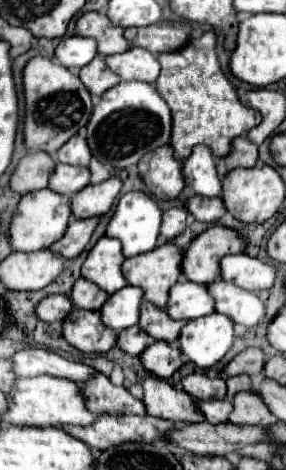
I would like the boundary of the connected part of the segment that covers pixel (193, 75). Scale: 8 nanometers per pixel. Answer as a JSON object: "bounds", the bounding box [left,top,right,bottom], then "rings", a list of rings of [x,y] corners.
{"bounds":[157,31,261,161],"rings":[[[213,31],[203,33],[199,39],[191,39],[185,47],[173,53],[161,53],[161,75],[157,79],[157,91],[173,111],[173,139],[171,147],[177,159],[185,161],[193,147],[205,143],[213,155],[225,157],[233,153],[233,139],[251,131],[261,123],[261,113],[251,107],[243,107],[235,85],[223,75],[217,53],[217,37]]]}

